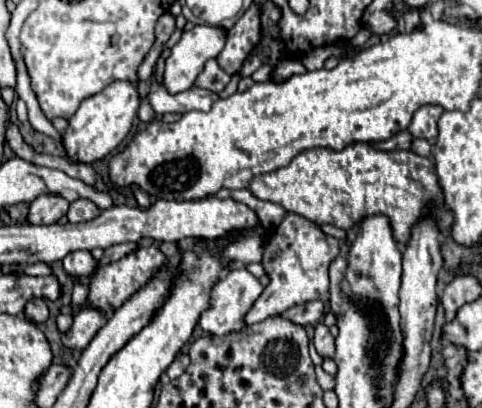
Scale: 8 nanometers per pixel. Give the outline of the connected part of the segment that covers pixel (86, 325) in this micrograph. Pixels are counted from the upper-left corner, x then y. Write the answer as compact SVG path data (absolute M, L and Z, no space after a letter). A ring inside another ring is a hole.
M84 305L74 315L74 323L70 327L70 333L62 333L64 347L68 347L72 351L84 351L88 347L88 343L92 341L92 337L102 329L104 323L106 323L104 313Z

